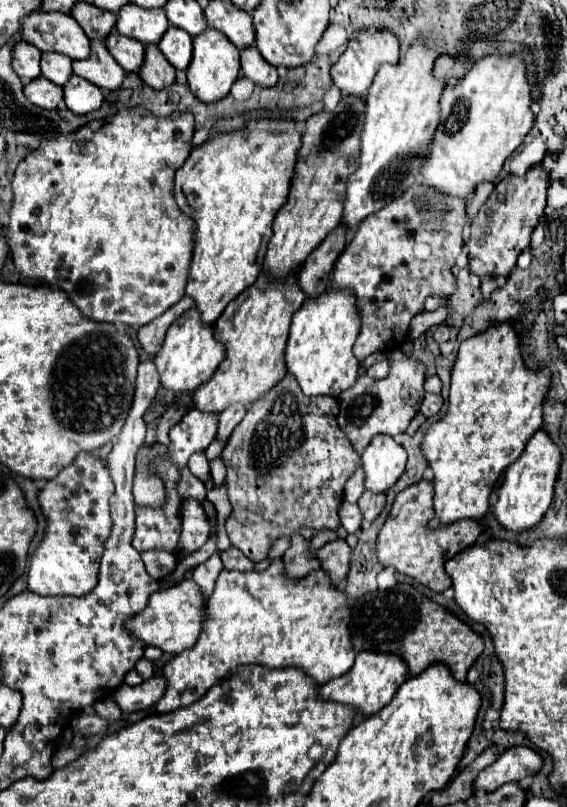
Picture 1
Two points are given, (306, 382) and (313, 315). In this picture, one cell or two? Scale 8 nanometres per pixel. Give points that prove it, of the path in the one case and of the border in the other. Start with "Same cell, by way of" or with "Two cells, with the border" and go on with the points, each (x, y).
Same cell, by way of (313, 387), (322, 361)

